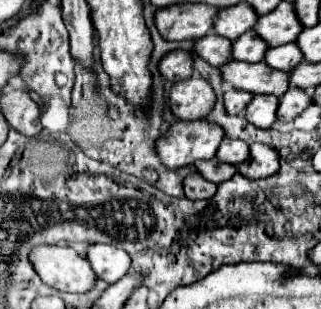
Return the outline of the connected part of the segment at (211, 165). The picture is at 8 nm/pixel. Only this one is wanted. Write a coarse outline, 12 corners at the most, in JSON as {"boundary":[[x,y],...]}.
{"boundary":[[219,159],[195,163],[207,181],[217,185],[237,173]]}

